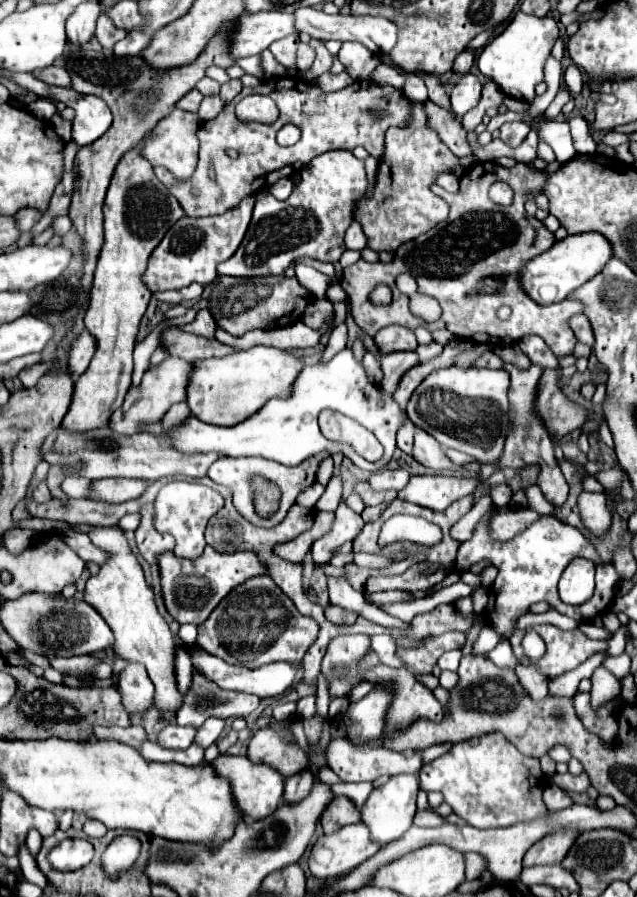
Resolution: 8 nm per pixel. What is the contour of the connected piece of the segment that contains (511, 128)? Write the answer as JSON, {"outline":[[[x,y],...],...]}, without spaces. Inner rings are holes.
{"outline":[[[511,121],[511,123],[505,123],[503,127],[501,127],[501,135],[499,135],[499,139],[503,141],[503,143],[509,143],[509,147],[519,147],[523,141],[525,141],[525,137],[527,137],[527,133],[529,133],[531,129],[523,123],[523,121]]]}

